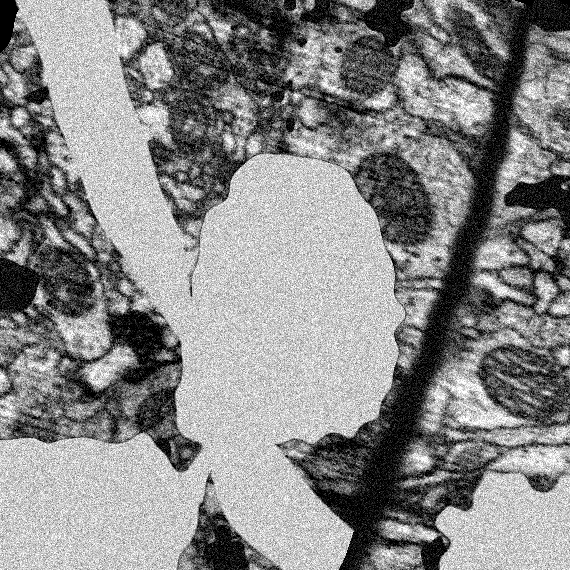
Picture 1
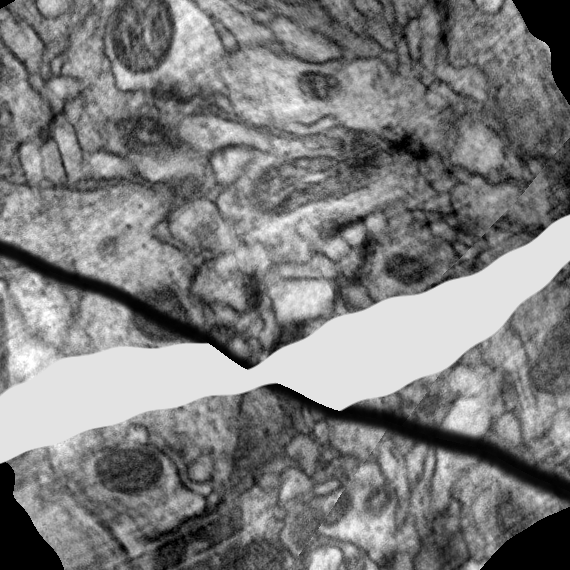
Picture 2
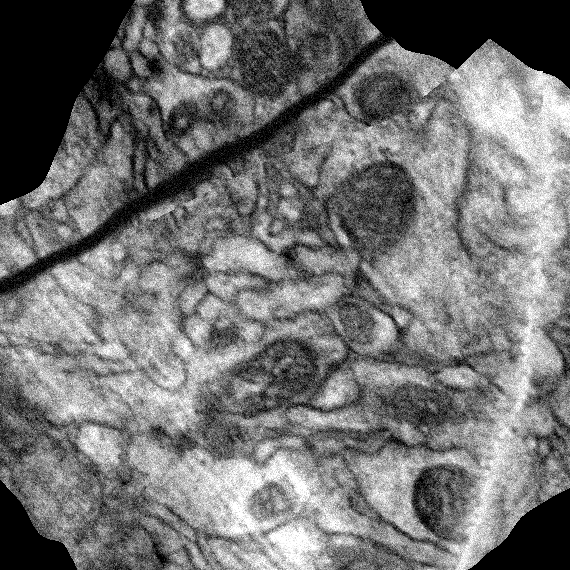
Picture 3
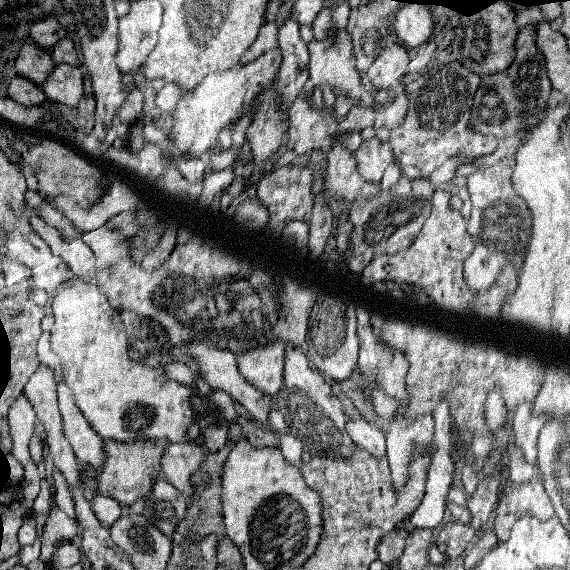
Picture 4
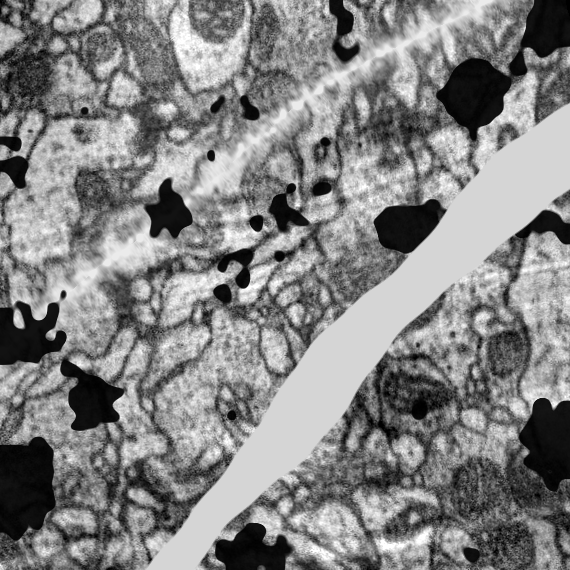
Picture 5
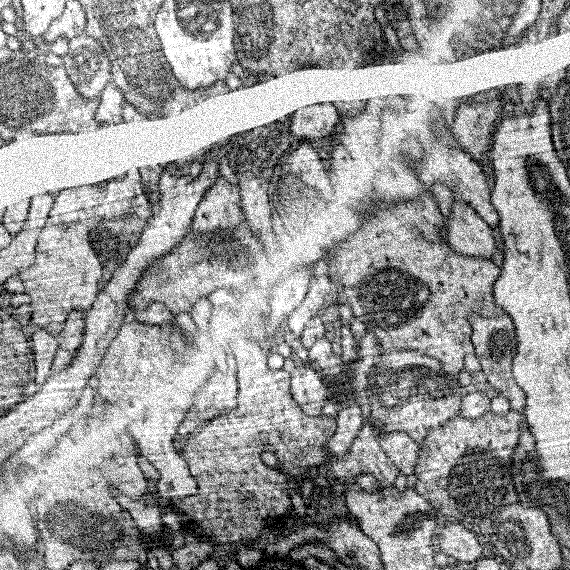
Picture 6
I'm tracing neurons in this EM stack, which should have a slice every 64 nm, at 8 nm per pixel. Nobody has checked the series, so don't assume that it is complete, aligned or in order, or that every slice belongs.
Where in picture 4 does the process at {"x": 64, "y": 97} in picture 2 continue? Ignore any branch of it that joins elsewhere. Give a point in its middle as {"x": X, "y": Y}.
{"x": 392, "y": 546}

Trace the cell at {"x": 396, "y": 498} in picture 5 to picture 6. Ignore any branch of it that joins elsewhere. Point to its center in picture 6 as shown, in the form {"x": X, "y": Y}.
{"x": 402, "y": 525}

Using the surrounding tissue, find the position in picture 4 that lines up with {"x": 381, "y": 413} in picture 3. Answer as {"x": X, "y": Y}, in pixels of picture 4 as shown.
{"x": 287, "y": 419}

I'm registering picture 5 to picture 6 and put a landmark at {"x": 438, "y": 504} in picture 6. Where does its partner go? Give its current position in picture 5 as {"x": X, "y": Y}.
{"x": 441, "y": 506}

